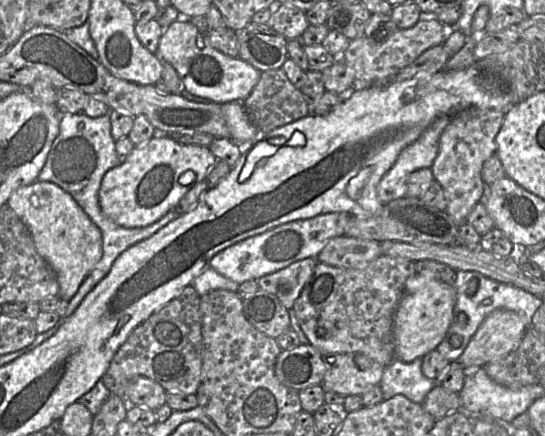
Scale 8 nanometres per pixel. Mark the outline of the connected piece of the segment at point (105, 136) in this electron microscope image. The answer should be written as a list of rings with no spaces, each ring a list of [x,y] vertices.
[[[84,113],[61,114],[59,134],[52,143],[45,165],[40,171],[37,181],[52,182],[69,193],[102,234],[102,256],[94,269],[87,275],[76,294],[68,300],[69,304],[64,317],[72,315],[85,296],[106,276],[117,257],[130,246],[149,238],[169,222],[179,217],[175,209],[171,209],[156,222],[137,228],[126,228],[107,217],[99,205],[99,189],[103,176],[118,165],[116,141],[111,135],[109,113],[91,118]]]

